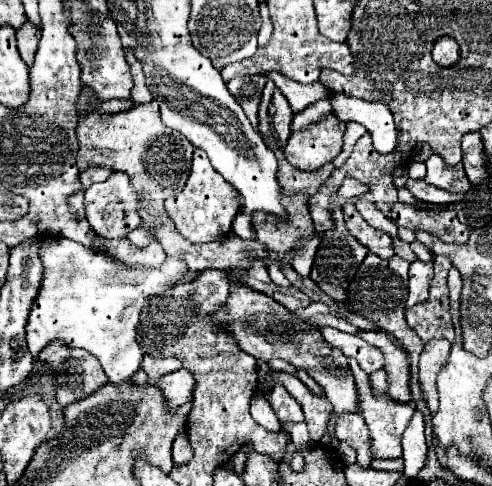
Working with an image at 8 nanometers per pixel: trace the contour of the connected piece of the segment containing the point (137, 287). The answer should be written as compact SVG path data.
M64 237L42 243L40 261L44 265L42 287L26 325L28 349L34 359L38 359L38 353L50 341L62 339L72 347L90 351L102 363L112 385L128 381L142 363L142 351L136 341L136 325L146 297L162 295L168 287L178 283L188 267L180 259L168 257L160 269L130 269L100 251Z

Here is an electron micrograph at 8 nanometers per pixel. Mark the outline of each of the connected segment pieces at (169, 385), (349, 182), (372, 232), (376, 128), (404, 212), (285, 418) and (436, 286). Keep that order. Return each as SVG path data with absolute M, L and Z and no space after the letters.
M186 369L172 371L158 379L158 387L164 391L164 397L168 397L168 403L172 405L172 409L176 409L182 403L192 399L194 375L190 375Z
M346 179L344 185L338 189L338 197L342 197L342 199L352 199L352 197L356 197L356 195L360 195L360 193L366 193L366 191L368 191L368 189L362 187L356 179Z
M350 201L344 203L342 211L344 211L344 221L346 221L348 231L350 231L362 245L366 245L372 253L376 253L376 255L382 257L382 259L390 259L390 257L394 255L390 237L388 237L386 233L376 231L376 229L370 227L370 225L362 219L362 215L356 211L354 203L350 203Z
M330 95L334 115L340 121L362 123L372 135L376 151L390 153L396 147L396 127L390 109L384 103L370 103L346 95Z
M396 201L390 213L398 227L426 231L446 243L466 243L470 235L468 225L458 221L454 209L422 209Z
M280 383L276 384L271 390L270 405L276 413L276 417L282 421L282 423L288 423L288 421L304 421L304 413L300 409L300 405L296 403L294 397L290 397L286 393L284 387L280 387Z
M434 257L434 279L430 283L430 295L424 303L405 310L405 318L410 327L424 341L448 339L454 341L454 327L450 321L448 307L448 287L446 275L452 263L446 257Z

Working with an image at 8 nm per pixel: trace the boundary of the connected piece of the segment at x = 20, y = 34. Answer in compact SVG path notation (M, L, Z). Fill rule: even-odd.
M28 23L22 29L16 29L16 37L18 37L18 51L20 51L22 59L24 59L24 63L30 67L32 61L34 61L34 53L38 49L40 31L36 31L36 27L32 27Z

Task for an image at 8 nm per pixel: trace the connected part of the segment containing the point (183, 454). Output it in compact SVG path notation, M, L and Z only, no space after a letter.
M178 435L172 445L172 459L176 463L186 463L190 459L190 443L186 435Z

